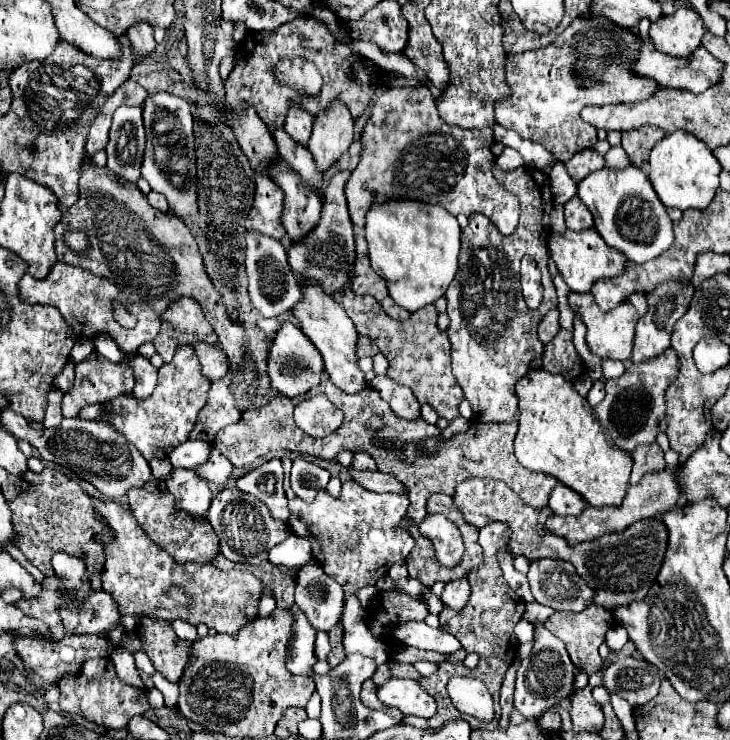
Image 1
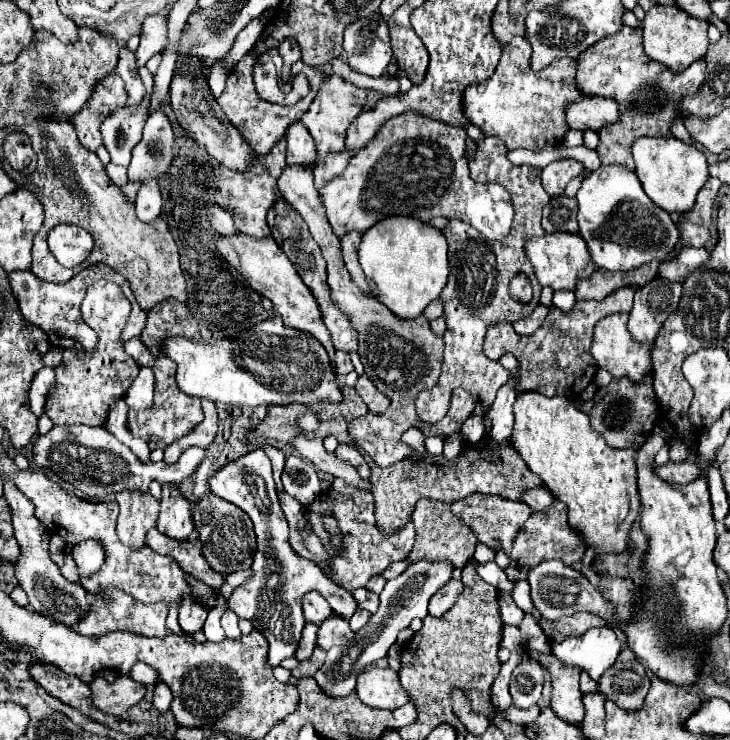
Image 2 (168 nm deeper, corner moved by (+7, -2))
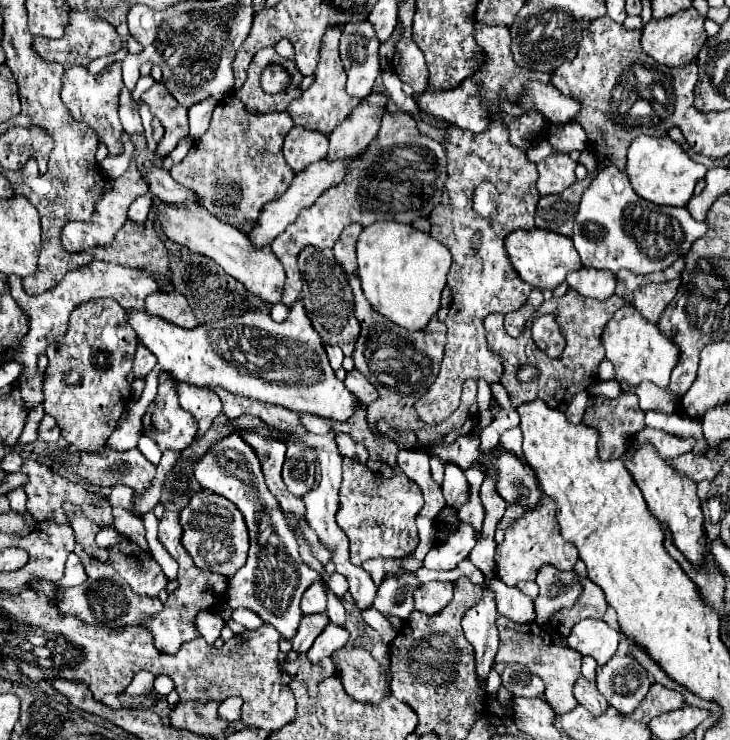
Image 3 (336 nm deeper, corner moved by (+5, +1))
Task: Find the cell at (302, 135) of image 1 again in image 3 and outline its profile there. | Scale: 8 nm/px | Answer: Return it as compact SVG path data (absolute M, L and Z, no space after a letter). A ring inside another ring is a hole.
M292 127L288 135L284 137L284 159L292 167L294 173L300 173L306 169L310 163L320 161L328 155L328 135L302 129L302 127Z

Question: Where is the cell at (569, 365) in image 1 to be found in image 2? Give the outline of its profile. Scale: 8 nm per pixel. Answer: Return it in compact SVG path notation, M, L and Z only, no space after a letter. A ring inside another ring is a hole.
M632 288L616 290L616 294L610 294L604 298L604 302L576 302L572 312L562 312L558 308L552 308L546 316L544 326L532 334L532 336L520 336L514 332L512 324L494 324L490 326L484 342L484 354L488 358L498 360L502 354L514 354L520 360L520 382L518 392L524 390L536 390L544 396L566 396L576 400L580 392L590 384L590 380L596 374L596 362L590 356L590 342L592 342L592 330L594 324L614 312L630 312L632 310Z

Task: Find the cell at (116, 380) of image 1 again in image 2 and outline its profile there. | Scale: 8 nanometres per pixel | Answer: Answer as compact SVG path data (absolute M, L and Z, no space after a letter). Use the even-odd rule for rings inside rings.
M98 280L88 288L82 302L82 318L98 334L98 344L94 350L84 350L82 346L66 350L62 364L56 366L56 388L48 394L44 410L54 424L102 426L112 402L128 392L140 370L120 344L120 334L127 325L130 312L130 302L116 284Z

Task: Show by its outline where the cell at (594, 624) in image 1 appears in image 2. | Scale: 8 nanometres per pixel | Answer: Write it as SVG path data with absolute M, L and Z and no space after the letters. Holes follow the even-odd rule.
M576 612L572 616L560 618L556 622L548 622L548 620L540 620L540 626L544 630L544 634L548 636L548 640L552 642L562 642L566 638L578 638L584 636L590 628L598 628L604 626L606 622L590 612Z

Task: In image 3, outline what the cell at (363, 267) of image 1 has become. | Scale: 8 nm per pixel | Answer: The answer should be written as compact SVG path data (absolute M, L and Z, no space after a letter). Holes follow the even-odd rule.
M350 223L334 245L334 257L342 265L344 273L350 273L350 269L356 269L356 239L360 231L362 231L362 225Z

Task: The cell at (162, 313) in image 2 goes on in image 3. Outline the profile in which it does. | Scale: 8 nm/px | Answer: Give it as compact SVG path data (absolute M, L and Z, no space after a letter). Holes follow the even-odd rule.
M152 293L146 297L146 311L150 315L158 315L170 323L176 323L180 327L192 329L198 325L188 301L180 293Z

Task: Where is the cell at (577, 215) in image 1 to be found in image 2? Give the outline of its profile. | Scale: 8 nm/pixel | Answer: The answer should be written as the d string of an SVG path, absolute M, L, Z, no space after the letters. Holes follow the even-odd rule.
M554 196L544 208L542 226L546 232L578 232L576 198Z

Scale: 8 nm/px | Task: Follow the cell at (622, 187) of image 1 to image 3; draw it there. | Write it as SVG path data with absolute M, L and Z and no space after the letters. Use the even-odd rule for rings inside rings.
M614 165L598 171L584 191L574 225L574 247L582 265L608 269L612 273L626 269L636 275L664 271L678 257L684 257L692 243L708 231L704 221L692 219L686 207L666 207L650 203L634 193L626 173Z

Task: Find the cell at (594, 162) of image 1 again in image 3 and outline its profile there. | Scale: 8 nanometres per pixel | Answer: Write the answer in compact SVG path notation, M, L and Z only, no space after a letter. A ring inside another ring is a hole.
M566 153L548 155L536 167L538 167L536 189L540 195L562 193L576 181L576 175L574 175L576 163Z

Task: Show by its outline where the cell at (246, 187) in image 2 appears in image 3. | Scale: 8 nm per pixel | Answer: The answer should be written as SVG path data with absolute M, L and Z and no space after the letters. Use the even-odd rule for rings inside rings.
M228 95L226 99L222 99L222 103L216 105L208 131L192 145L188 155L170 169L170 175L178 185L196 193L198 203L206 207L212 215L216 215L220 221L230 223L244 233L250 233L262 207L268 201L280 197L288 189L290 181L294 179L294 171L286 167L282 155L282 139L286 137L286 131L290 131L292 125L294 123L288 113L262 113L262 115L250 113L240 99Z

